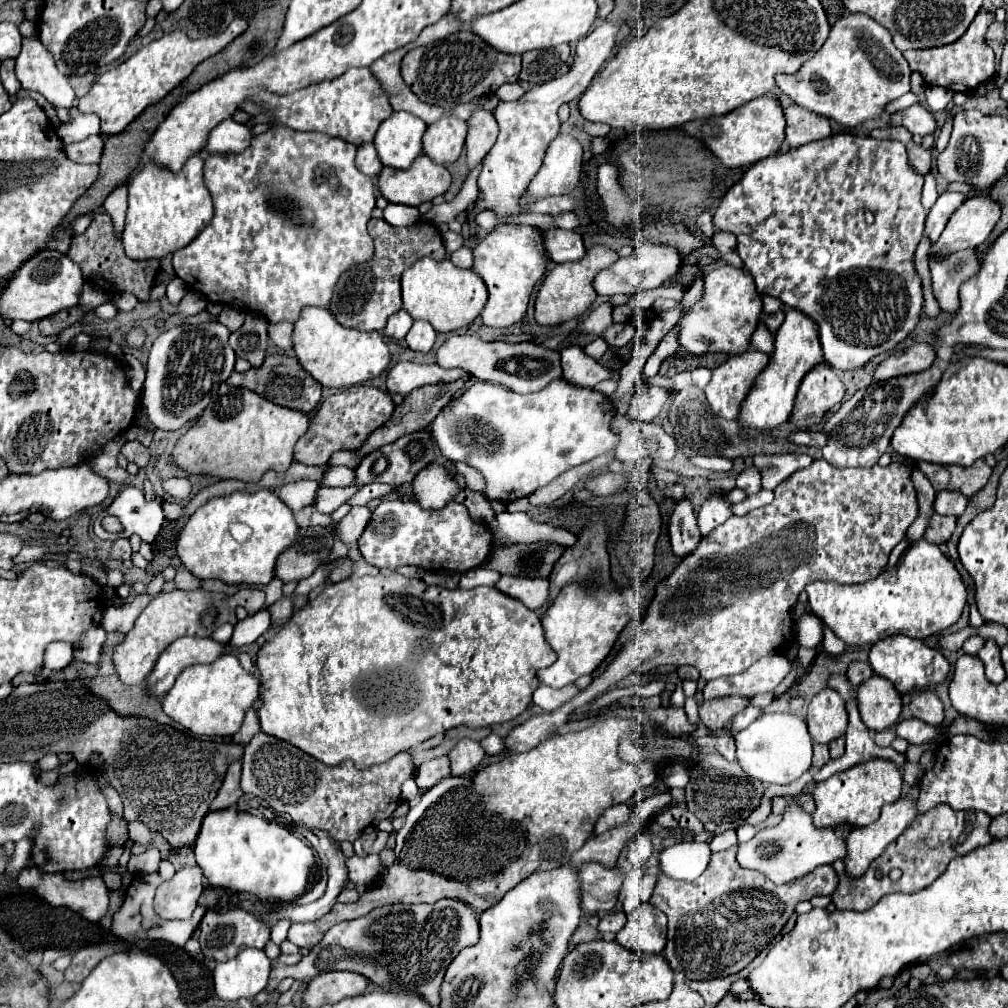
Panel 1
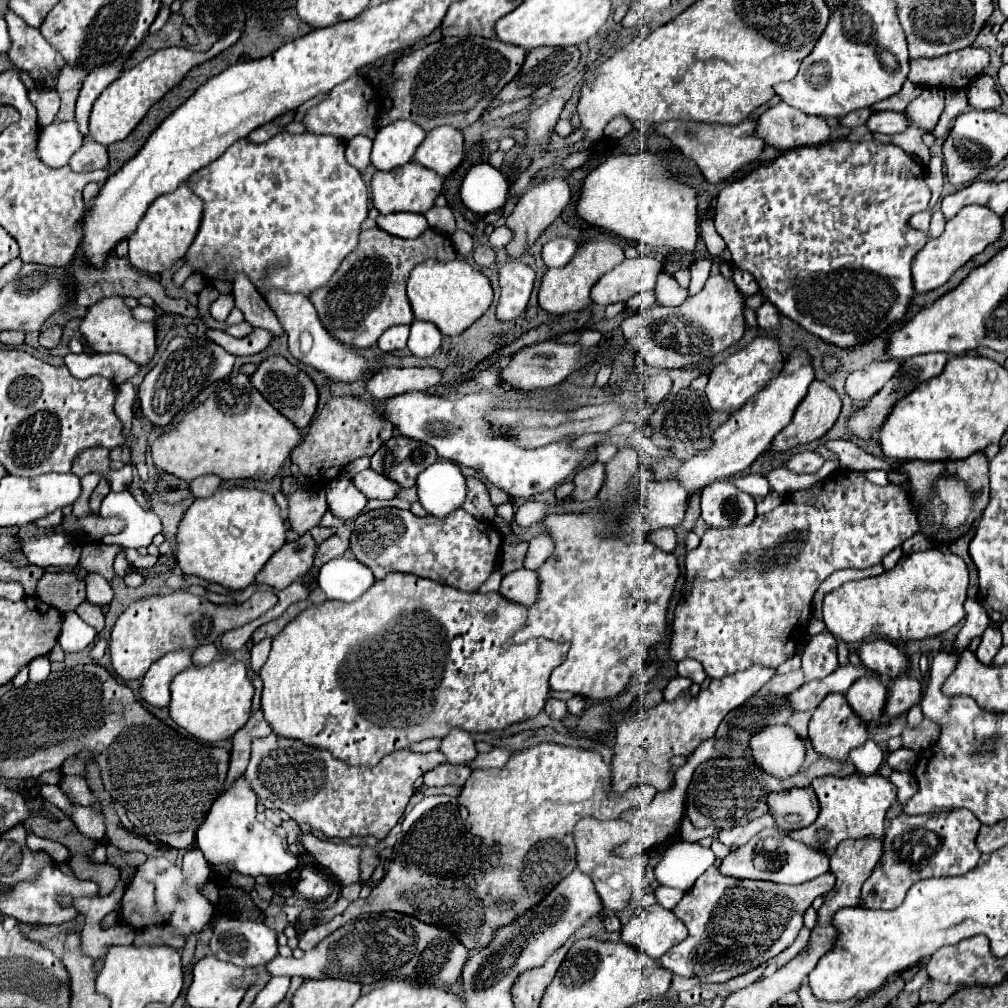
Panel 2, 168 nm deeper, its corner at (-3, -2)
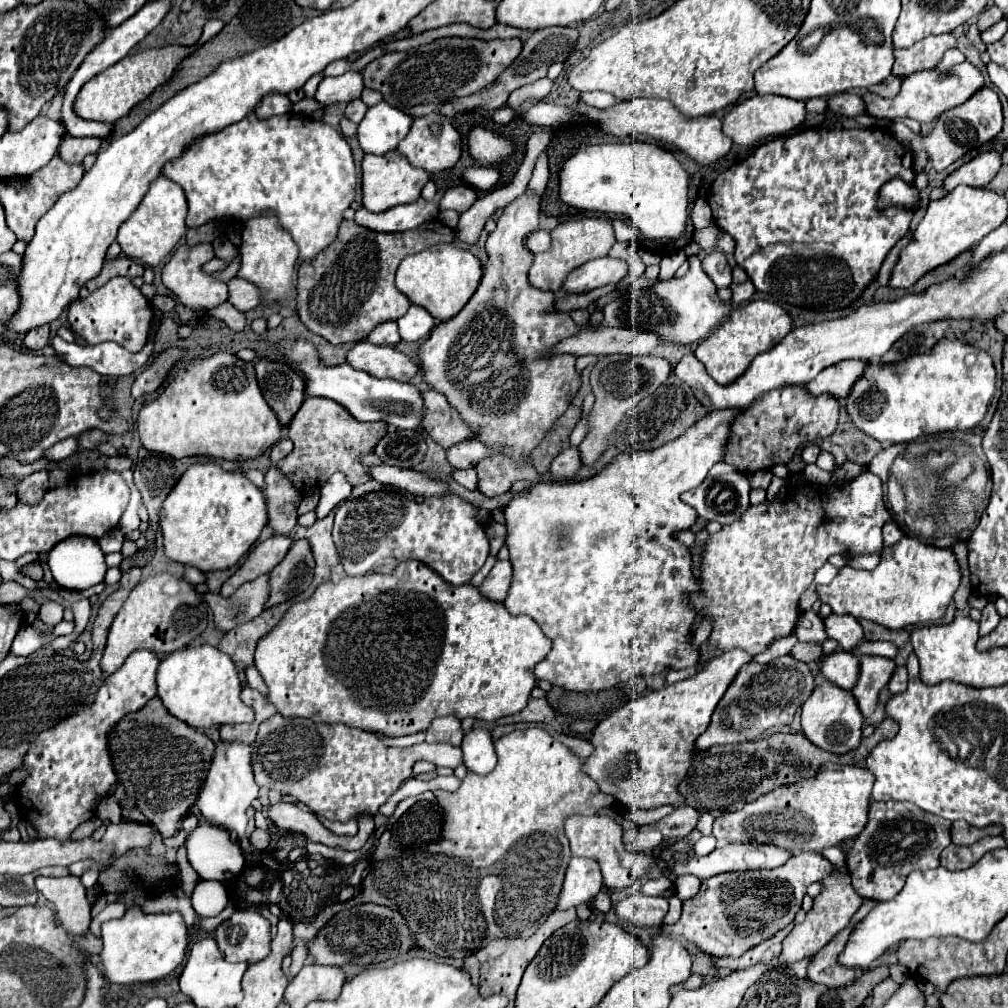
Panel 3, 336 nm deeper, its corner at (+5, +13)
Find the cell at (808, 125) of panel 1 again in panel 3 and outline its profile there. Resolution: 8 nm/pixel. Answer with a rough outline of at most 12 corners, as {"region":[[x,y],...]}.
{"region":[[790,97],[738,103],[722,131],[740,145],[786,135],[806,121]]}

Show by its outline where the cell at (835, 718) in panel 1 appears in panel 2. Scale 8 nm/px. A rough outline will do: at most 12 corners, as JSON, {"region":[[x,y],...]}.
{"region":[[828,694],[808,724],[812,748],[834,762],[868,740],[868,722]]}

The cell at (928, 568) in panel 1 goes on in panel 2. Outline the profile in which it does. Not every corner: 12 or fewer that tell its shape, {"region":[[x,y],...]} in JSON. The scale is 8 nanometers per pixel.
{"region":[[936,548],[824,598],[848,644],[938,636],[968,568]]}

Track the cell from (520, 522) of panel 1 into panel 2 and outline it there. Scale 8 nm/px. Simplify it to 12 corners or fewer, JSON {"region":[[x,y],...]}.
{"region":[[544,534],[530,540],[524,568],[538,568],[554,550]]}

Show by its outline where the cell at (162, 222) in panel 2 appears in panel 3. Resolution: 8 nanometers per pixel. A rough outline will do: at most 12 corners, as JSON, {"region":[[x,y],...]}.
{"region":[[164,175],[120,225],[122,253],[156,267],[184,237],[184,189]]}

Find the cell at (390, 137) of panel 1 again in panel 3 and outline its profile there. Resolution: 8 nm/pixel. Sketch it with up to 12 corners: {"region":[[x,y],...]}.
{"region":[[382,101],[358,125],[364,153],[384,155],[408,135],[410,115]]}

